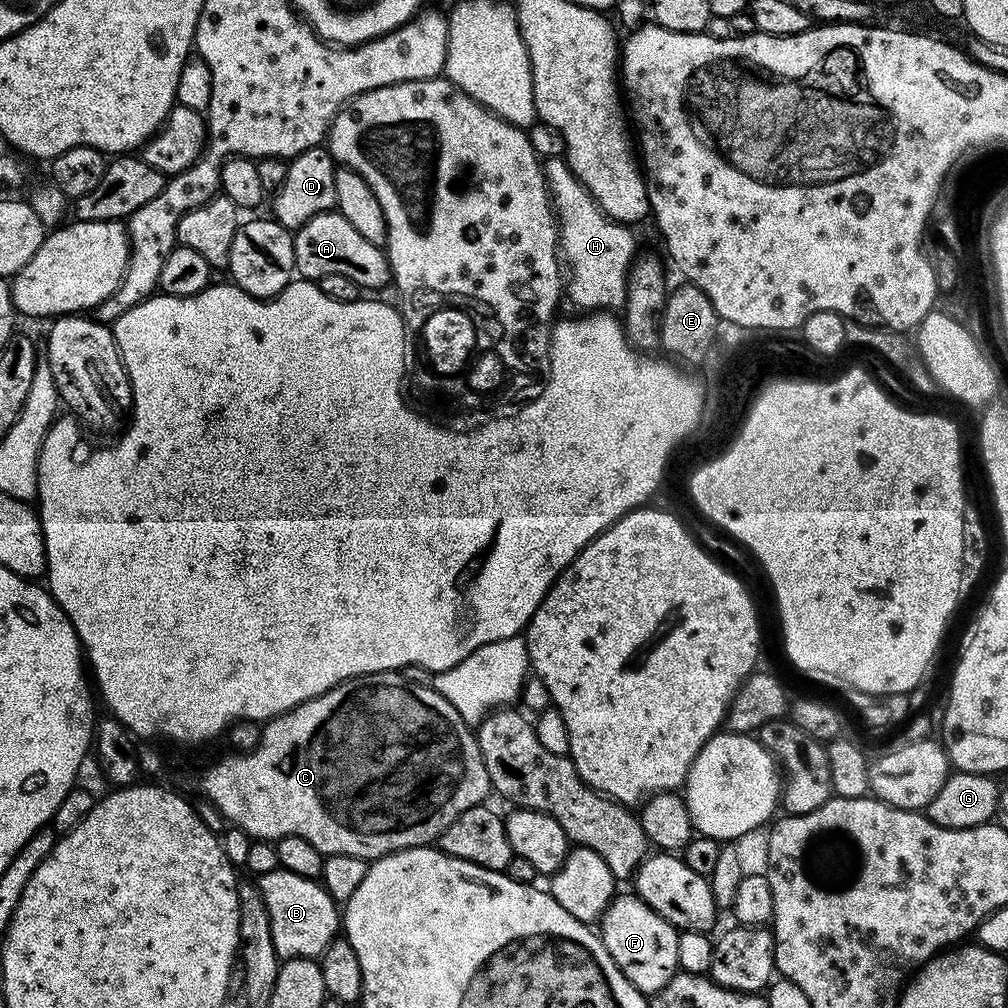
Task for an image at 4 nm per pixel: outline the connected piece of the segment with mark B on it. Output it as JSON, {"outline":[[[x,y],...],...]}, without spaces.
{"outline":[[[276,867],[272,872],[258,876],[258,887],[262,902],[266,902],[266,914],[270,914],[270,934],[281,961],[294,958],[316,960],[323,956],[330,942],[337,939],[341,931],[342,912],[319,879],[311,880],[302,874]]]}

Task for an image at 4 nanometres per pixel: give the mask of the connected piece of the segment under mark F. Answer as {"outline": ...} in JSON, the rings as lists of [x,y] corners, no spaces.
{"outline":[[[620,894],[612,900],[598,920],[598,935],[610,958],[614,958],[618,970],[622,970],[622,974],[639,992],[655,994],[662,990],[662,986],[666,986],[666,982],[670,982],[670,978],[674,978],[680,968],[680,932],[636,894]]]}

